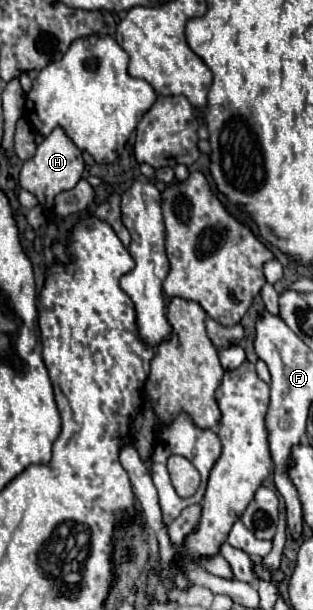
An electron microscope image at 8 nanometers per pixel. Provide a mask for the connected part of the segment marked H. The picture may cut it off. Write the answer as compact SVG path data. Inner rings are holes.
M54 129L38 145L36 155L24 163L24 167L20 171L20 187L34 193L42 205L52 207L54 197L62 191L72 189L78 183L78 179L82 177L82 171L84 171L84 161L82 161L80 149L70 141L70 137L66 137L66 133L62 133L62 129Z

